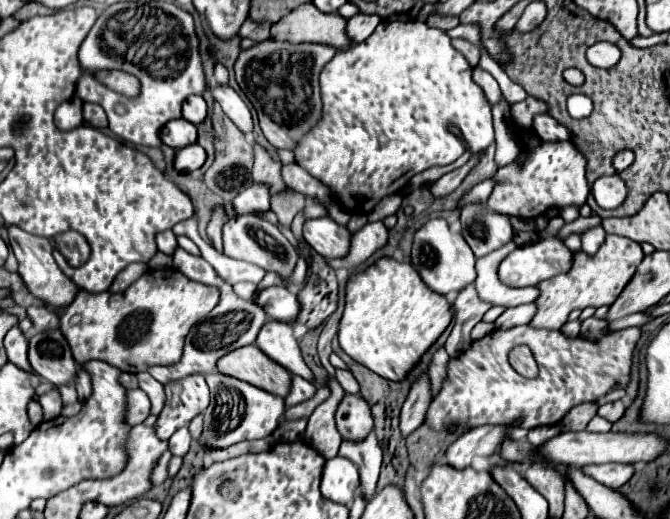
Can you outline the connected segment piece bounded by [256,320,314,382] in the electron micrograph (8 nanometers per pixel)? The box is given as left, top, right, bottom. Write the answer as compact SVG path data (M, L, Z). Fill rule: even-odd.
M268 320L262 326L262 330L260 330L258 338L256 338L256 344L260 346L260 350L264 354L268 354L274 362L284 366L292 374L298 374L298 376L308 378L310 382L314 382L314 376L312 376L312 372L308 370L308 366L302 360L298 340L294 338L292 326L288 322Z

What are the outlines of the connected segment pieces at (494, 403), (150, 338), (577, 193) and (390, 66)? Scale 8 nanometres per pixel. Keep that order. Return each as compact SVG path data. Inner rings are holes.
M514 326L510 330L494 330L474 340L458 358L450 358L446 380L434 396L424 424L436 432L452 428L474 428L482 424L506 424L522 420L522 428L558 424L572 406L596 402L620 384L632 366L632 350L640 338L640 328L608 332L598 342L586 338L566 338L560 330L536 330L530 326ZM528 344L536 362L538 376L524 378L508 362L514 346Z
M162 268L162 270L148 270L144 272L130 288L124 292L112 294L112 292L102 292L102 294L90 294L88 290L78 290L74 302L70 306L62 308L52 308L58 318L60 318L60 330L66 336L74 360L78 364L84 364L88 360L104 360L108 364L114 364L122 372L144 372L150 366L168 366L178 362L182 358L182 346L186 340L186 334L198 322L198 318L204 318L220 298L220 290L214 286L206 286L200 282L194 282L186 278L184 274L178 274L174 268Z
M540 142L528 152L522 152L514 162L500 166L492 180L496 182L488 206L502 214L514 214L532 220L546 214L550 208L582 206L590 194L584 176L586 160L570 142Z
M382 22L374 34L360 42L360 44L354 44L350 46L348 50L342 50L338 52L322 70L320 74L320 88L322 88L322 102L324 102L324 108L322 108L322 118L320 122L298 142L298 146L294 148L294 154L296 154L296 164L300 164L304 170L308 170L312 176L316 176L318 180L322 180L324 184L328 184L338 202L342 204L342 208L350 214L368 214L384 196L388 194L396 194L396 192L402 192L406 190L408 186L408 180L426 170L426 168L432 168L432 166L446 166L450 162L454 162L456 158L460 158L466 150L470 150L472 154L476 152L482 152L486 150L492 142L494 142L494 130L492 130L492 106L490 102L486 102L486 94L482 94L482 88L472 80L472 66L466 62L466 58L454 50L452 46L452 38L444 32L444 30L438 30L438 28L430 28L426 26L424 22ZM450 126L456 126L462 136L466 138L458 138L454 132L450 132L448 128Z

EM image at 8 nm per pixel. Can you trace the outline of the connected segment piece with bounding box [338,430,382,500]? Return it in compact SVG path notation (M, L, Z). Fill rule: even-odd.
M374 430L366 438L362 438L362 442L342 442L338 454L342 454L358 466L360 492L366 500L370 500L376 494L376 480L382 464L382 448L374 438Z

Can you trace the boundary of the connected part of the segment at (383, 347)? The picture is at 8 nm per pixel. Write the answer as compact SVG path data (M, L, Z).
M382 256L366 270L356 272L348 278L346 306L340 320L338 340L342 350L350 358L364 364L372 372L380 374L386 380L402 380L412 370L412 366L420 360L420 356L434 344L434 340L446 330L450 320L452 320L452 312L446 296L434 294L416 274L410 262L400 262L392 256Z

